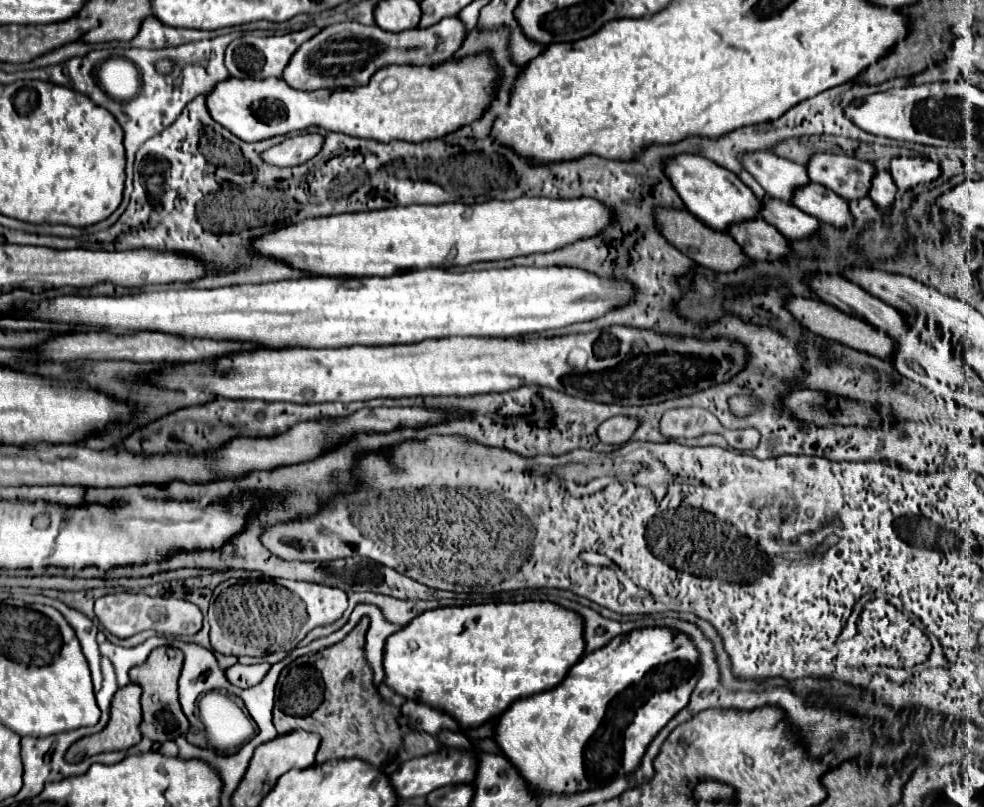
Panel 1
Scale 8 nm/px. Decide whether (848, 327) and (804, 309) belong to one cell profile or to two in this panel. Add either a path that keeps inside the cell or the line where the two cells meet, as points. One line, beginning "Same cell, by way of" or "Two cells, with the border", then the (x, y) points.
Same cell, by way of (826, 328)

